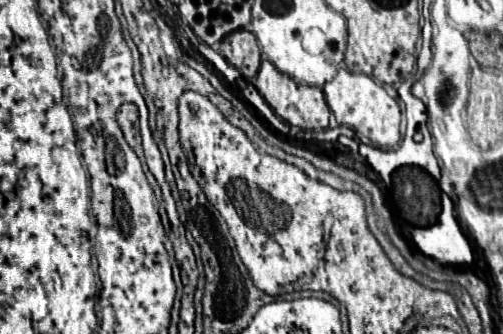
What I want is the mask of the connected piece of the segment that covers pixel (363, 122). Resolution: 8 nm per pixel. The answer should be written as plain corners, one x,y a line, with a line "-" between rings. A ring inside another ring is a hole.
341,69
329,83
323,87
327,105
337,121
345,127
351,127
361,139
369,141
375,147
395,147
401,141
401,107
399,101
389,97
381,83
365,73
351,73
349,69

